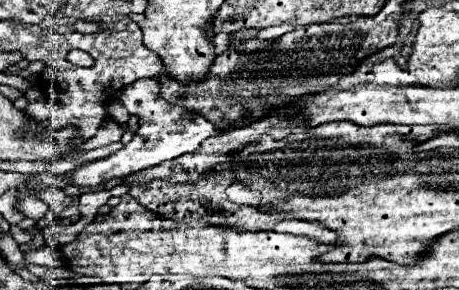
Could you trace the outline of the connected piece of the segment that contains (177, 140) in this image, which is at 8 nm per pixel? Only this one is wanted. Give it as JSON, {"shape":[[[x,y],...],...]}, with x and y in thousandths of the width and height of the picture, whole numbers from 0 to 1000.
{"shape":[[[318,269],[318,276],[301,276],[288,297],[261,310],[266,324],[257,324],[257,338],[266,338],[270,366],[279,372],[279,393],[292,393],[305,407],[305,441],[301,462],[257,524],[248,524],[235,545],[222,552],[205,552],[205,559],[187,559],[174,579],[157,586],[148,600],[153,634],[166,634],[170,648],[179,641],[222,641],[248,614],[270,614],[283,607],[292,593],[318,586],[327,572],[340,572],[349,559],[375,552],[383,538],[397,538],[405,524],[427,524],[427,510],[462,469],[475,469],[484,455],[510,448],[519,434],[501,434],[501,441],[475,441],[471,428],[462,428],[458,414],[449,414],[444,400],[427,393],[427,386],[410,386],[397,366],[379,366],[366,359],[353,324],[349,324],[349,283],[340,269]]]}

